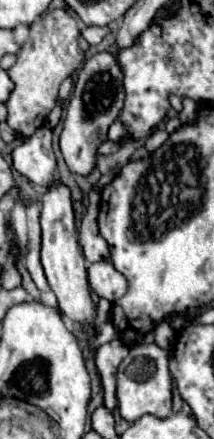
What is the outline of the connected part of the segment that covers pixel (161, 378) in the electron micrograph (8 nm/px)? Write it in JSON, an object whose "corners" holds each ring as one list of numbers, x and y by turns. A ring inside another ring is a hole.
{"corners":[[138,344,118,366,118,412,126,422,136,422,144,414,166,418,172,412,172,384,168,372,168,352,156,344]]}

